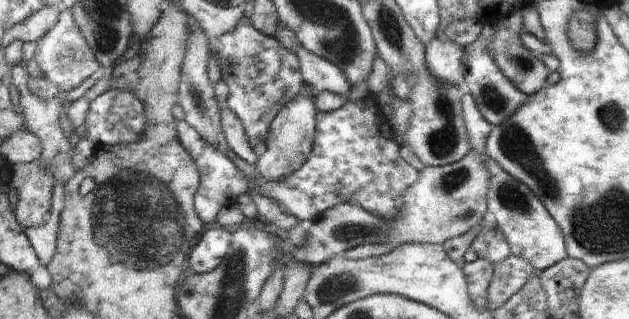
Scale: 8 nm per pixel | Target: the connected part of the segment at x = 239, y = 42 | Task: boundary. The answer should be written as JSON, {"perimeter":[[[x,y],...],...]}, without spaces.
{"perimeter":[[[243,16],[236,28],[220,38],[211,39],[210,52],[219,53],[222,80],[229,85],[230,94],[226,106],[234,111],[234,114],[243,124],[249,145],[253,151],[260,156],[266,150],[267,134],[275,116],[282,107],[290,104],[304,87],[304,79],[300,70],[298,57],[286,47],[283,47],[273,36],[265,35],[257,31],[247,16]]]}

